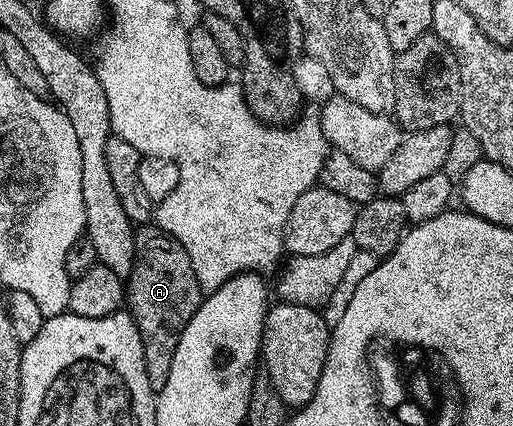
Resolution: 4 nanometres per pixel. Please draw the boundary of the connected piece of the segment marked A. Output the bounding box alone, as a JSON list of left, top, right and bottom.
[127,224,203,392]

